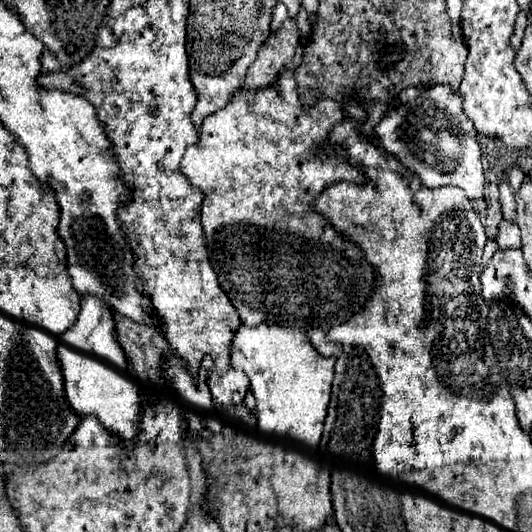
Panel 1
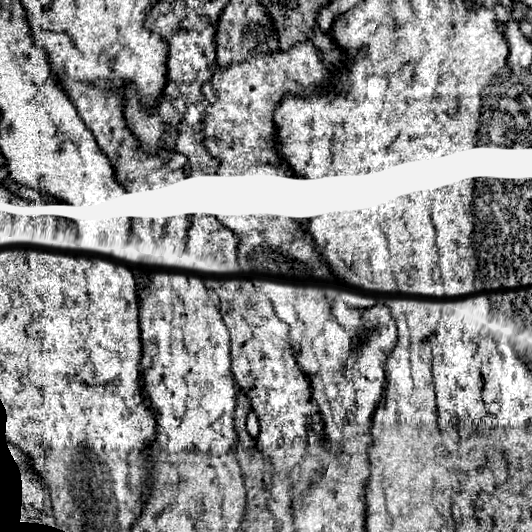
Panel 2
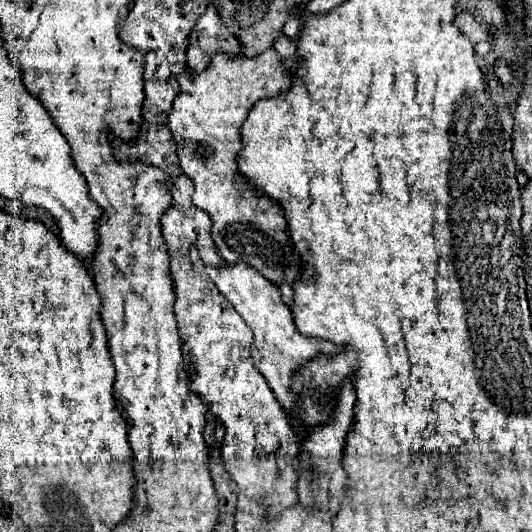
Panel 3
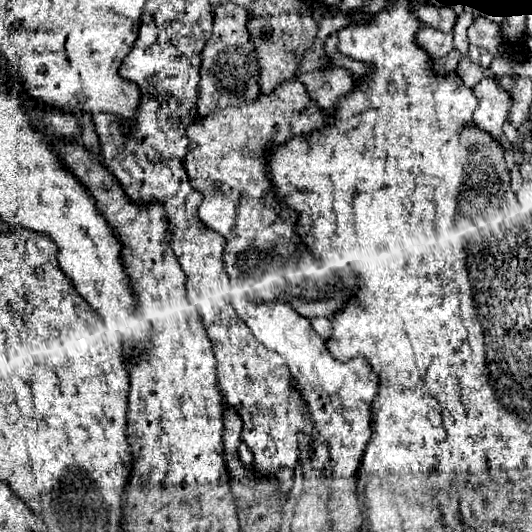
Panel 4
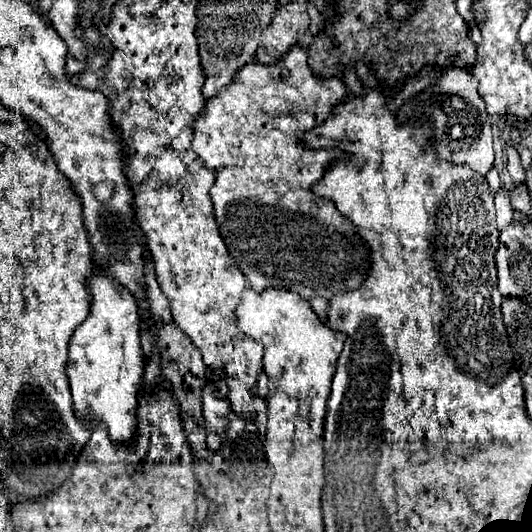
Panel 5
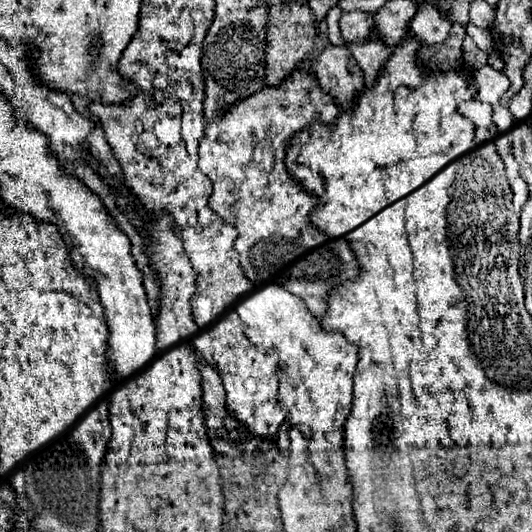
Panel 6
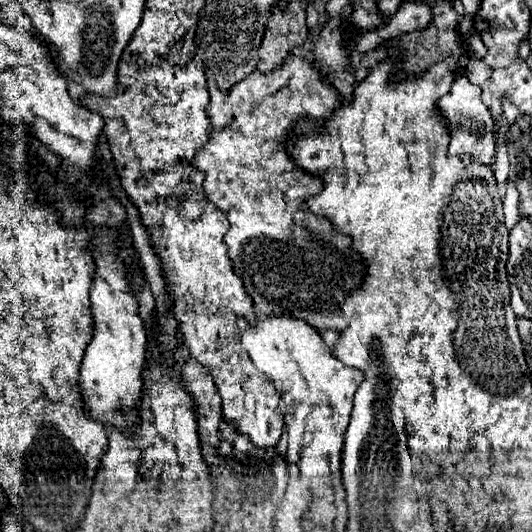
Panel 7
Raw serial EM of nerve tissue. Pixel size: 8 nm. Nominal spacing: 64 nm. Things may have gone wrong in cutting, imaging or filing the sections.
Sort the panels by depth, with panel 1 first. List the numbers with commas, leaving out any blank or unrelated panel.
1, 5, 7, 6, 4, 2, 3

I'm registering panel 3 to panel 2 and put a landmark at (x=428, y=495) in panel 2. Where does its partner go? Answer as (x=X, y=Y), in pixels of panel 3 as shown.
(x=396, y=522)

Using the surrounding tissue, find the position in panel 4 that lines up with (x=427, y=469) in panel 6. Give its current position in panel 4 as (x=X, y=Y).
(x=438, y=495)

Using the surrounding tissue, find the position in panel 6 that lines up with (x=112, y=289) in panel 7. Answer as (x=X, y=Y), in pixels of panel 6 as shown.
(x=123, y=298)

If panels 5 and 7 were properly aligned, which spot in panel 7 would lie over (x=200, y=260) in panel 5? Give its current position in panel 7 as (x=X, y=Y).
(x=207, y=276)

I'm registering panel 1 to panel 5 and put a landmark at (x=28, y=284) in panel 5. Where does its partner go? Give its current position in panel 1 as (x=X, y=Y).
(x=8, y=292)

